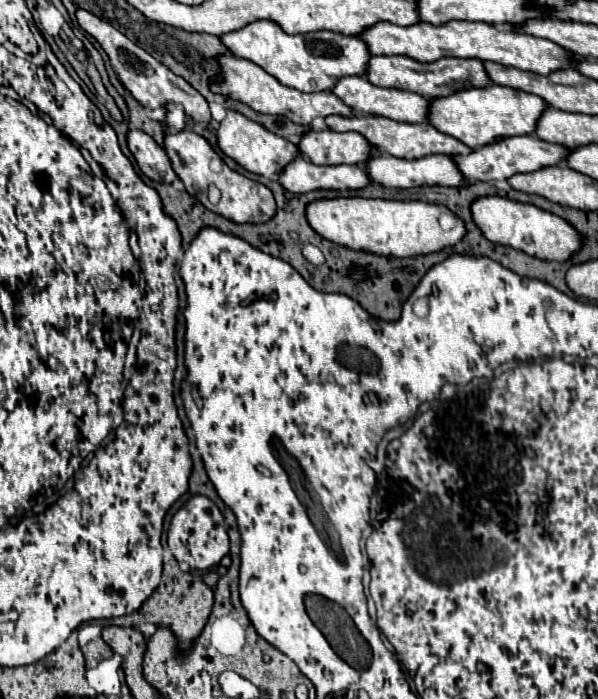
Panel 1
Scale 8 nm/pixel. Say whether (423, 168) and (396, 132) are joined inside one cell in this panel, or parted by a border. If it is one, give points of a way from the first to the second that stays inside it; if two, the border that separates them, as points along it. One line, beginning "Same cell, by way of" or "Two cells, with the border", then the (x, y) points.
Two cells, with the border (375, 153), (382, 155), (391, 155), (394, 157), (399, 157), (407, 160), (418, 160), (422, 157), (427, 157), (435, 154), (453, 156)

